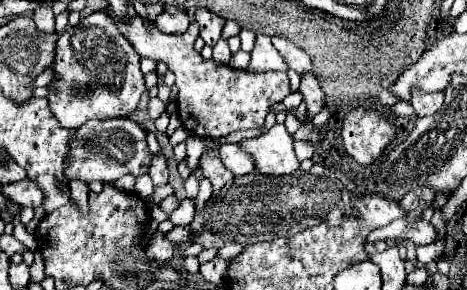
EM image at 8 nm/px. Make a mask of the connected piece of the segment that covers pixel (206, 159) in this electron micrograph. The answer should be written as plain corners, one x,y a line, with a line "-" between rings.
204,153
202,159
200,159
200,165
202,165
204,177
208,177
212,181
214,195
218,195
220,189
232,179
232,173
226,171
226,167
222,165
222,161
216,153

